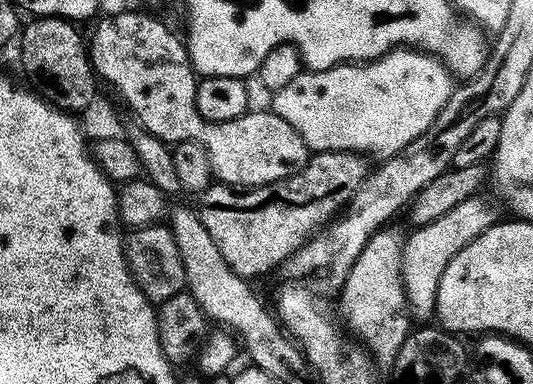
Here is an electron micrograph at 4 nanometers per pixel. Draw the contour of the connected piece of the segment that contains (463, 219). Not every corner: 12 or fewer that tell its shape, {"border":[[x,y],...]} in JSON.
{"border":[[484,194],[419,225],[404,246],[404,289],[435,313],[450,262],[497,223]]}

